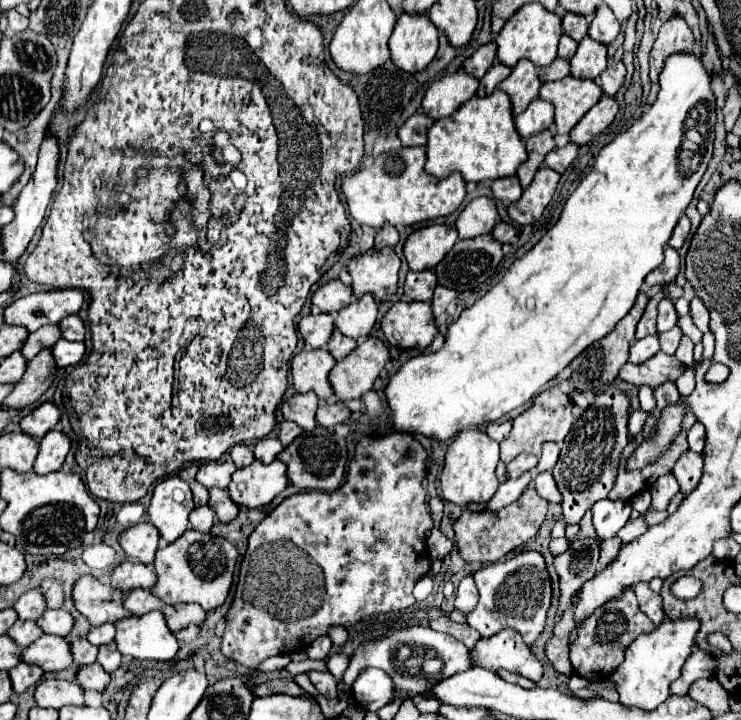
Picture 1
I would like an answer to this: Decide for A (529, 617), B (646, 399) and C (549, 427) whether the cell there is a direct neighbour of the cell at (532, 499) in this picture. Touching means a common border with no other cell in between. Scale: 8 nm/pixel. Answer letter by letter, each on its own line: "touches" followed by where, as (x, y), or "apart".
A: touches (502, 559)
B: apart
C: apart

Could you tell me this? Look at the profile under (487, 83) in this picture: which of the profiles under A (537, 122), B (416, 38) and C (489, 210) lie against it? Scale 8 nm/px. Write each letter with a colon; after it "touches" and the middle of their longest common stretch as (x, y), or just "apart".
A: apart
B: apart
C: apart

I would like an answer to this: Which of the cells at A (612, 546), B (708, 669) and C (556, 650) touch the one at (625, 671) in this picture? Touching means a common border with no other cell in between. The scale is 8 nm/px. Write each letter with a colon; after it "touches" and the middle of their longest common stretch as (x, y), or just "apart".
A: apart
B: touches (681, 669)
C: apart

